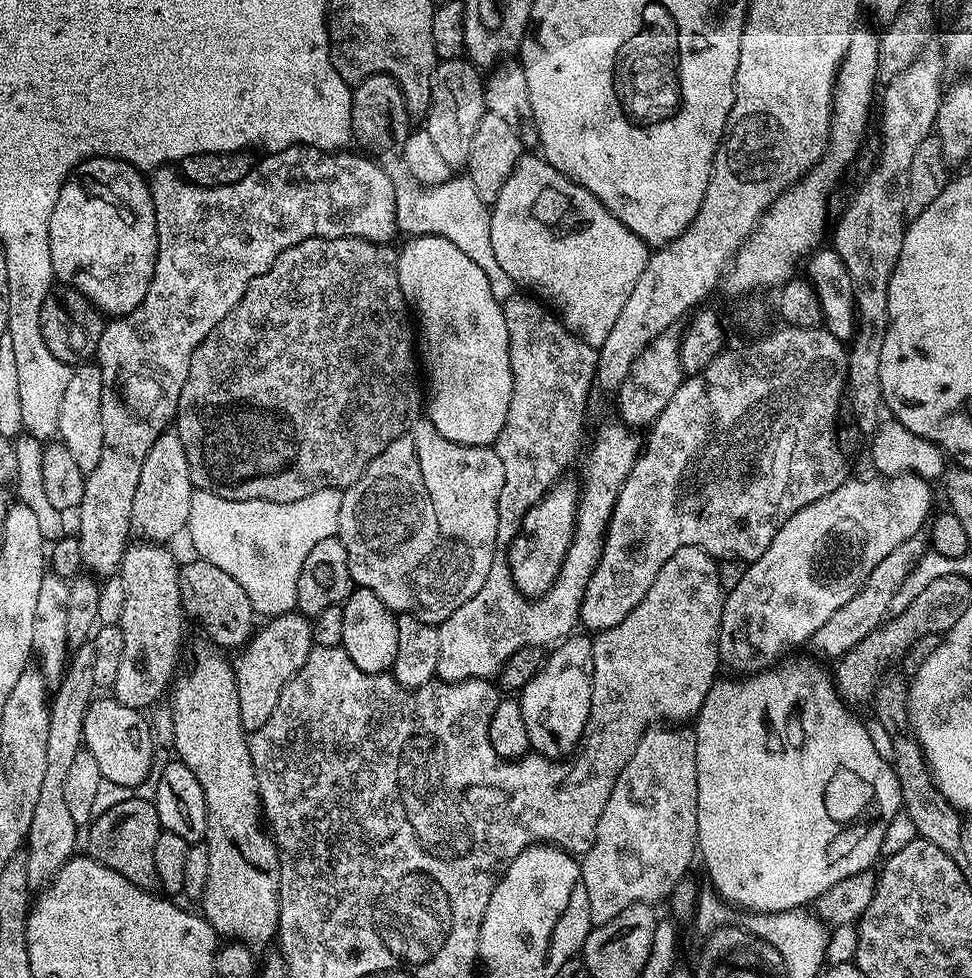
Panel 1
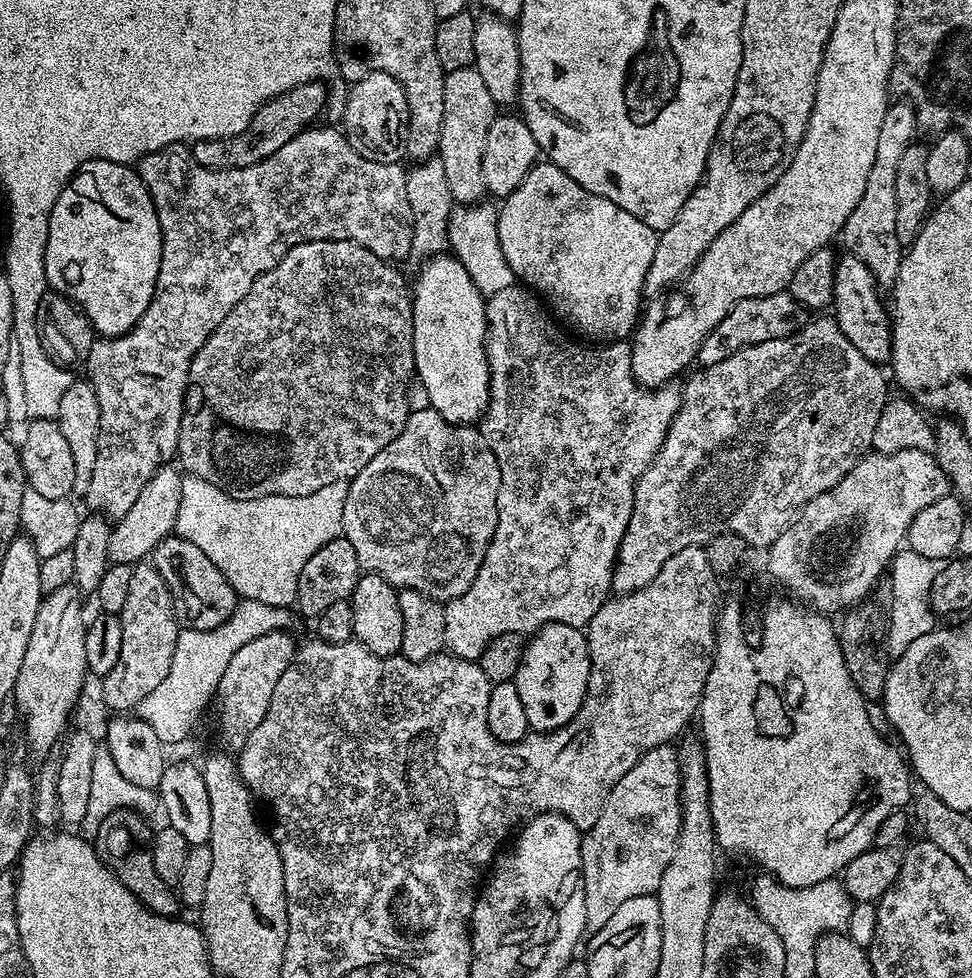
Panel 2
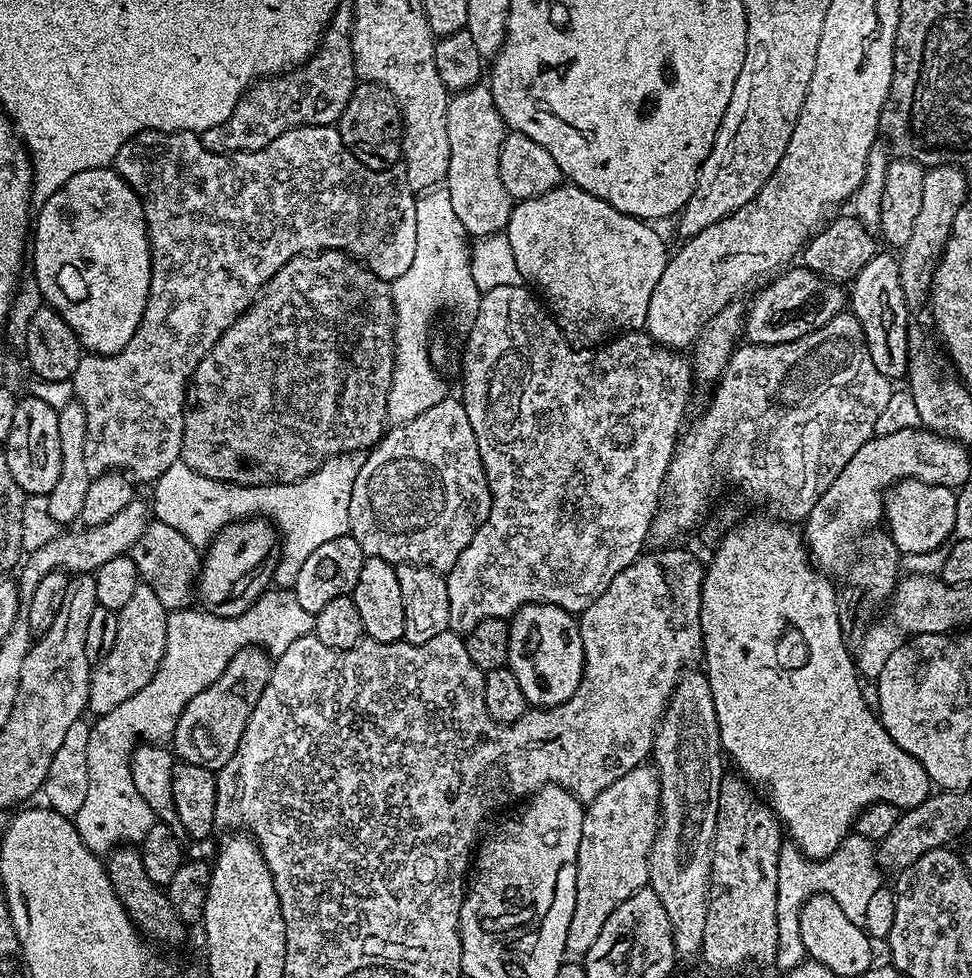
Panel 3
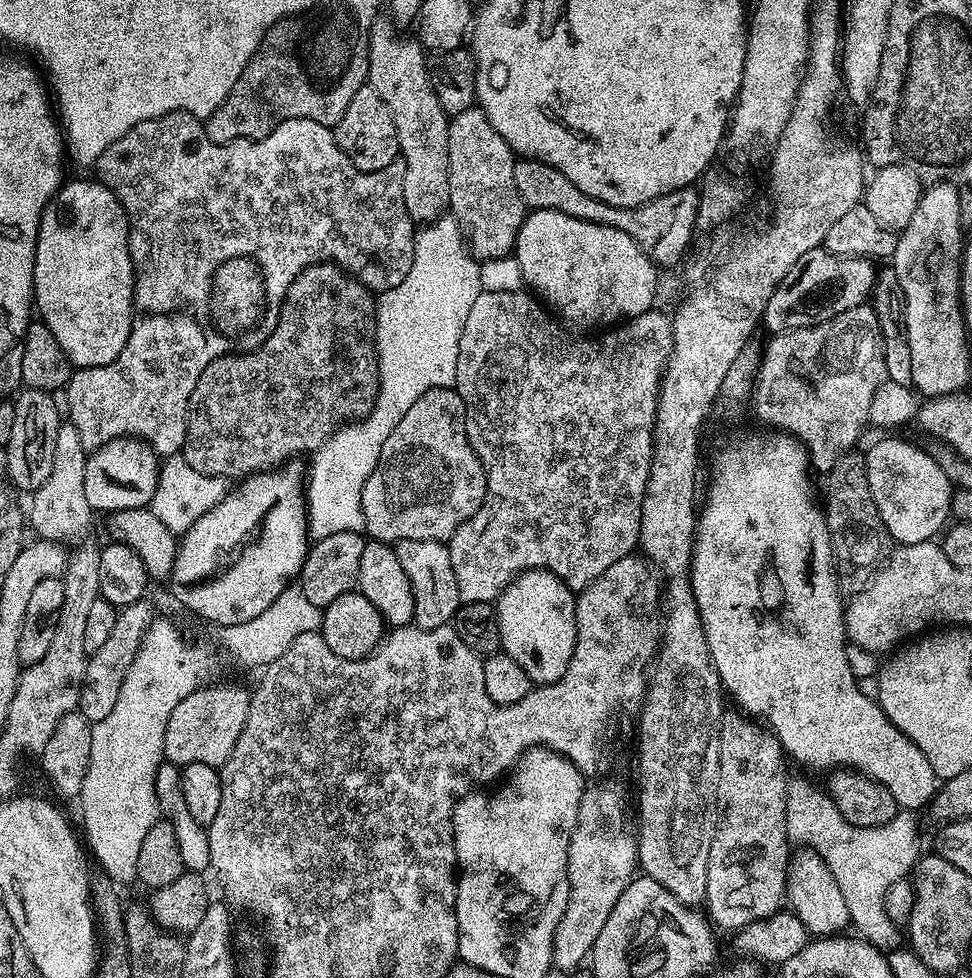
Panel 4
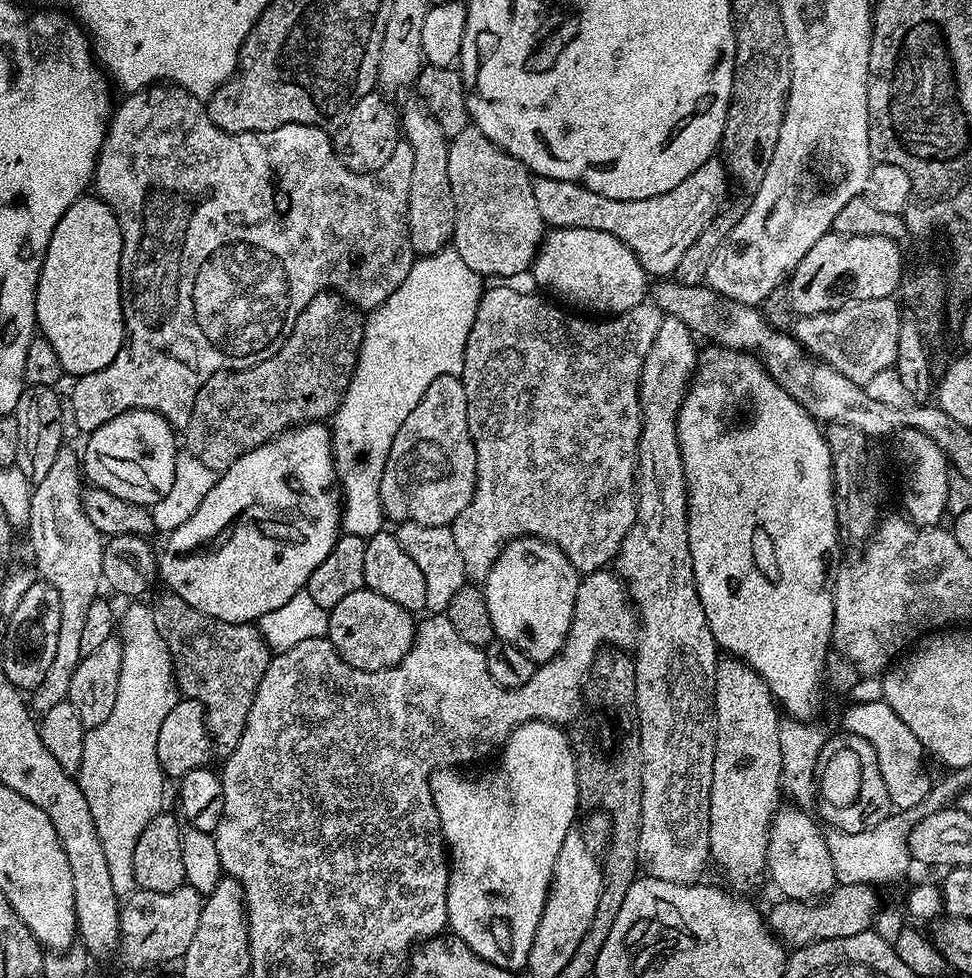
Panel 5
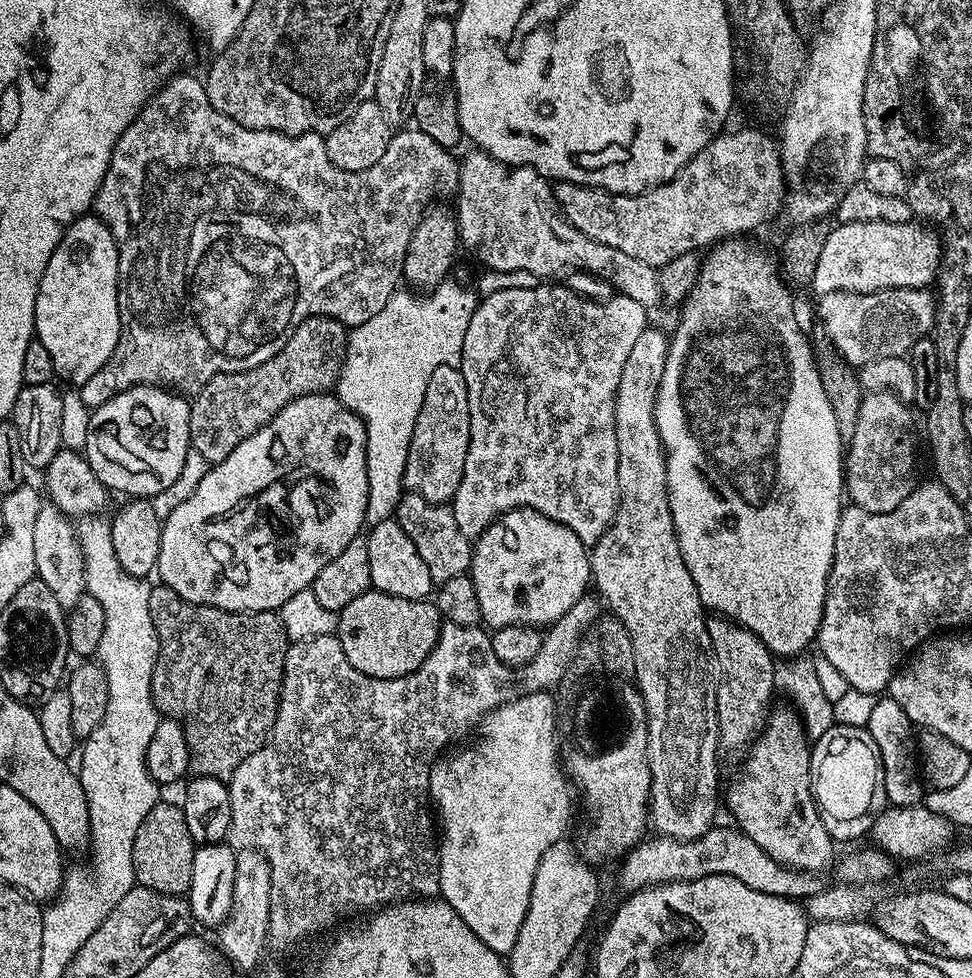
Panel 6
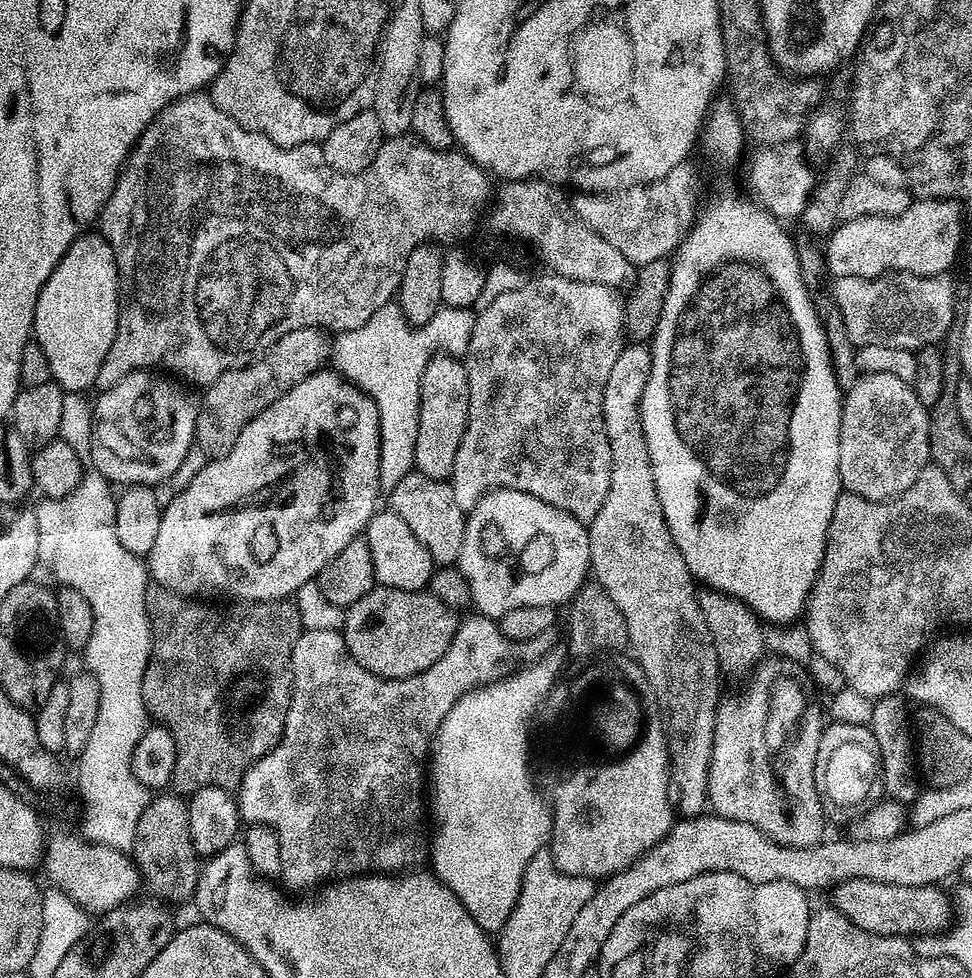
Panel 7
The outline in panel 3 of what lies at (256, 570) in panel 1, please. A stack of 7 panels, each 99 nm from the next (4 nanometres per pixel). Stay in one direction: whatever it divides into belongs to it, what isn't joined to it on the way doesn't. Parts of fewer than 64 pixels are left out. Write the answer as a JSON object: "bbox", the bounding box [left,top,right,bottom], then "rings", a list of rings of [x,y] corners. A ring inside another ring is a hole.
{"bbox":[150,454,362,589],"rings":[[[345,454],[329,456],[317,472],[312,472],[305,480],[297,484],[227,484],[214,478],[206,478],[198,474],[181,458],[175,460],[161,476],[151,485],[152,500],[150,508],[155,519],[166,522],[166,526],[174,526],[182,538],[191,542],[197,550],[207,549],[212,539],[224,529],[227,524],[235,524],[237,520],[249,518],[267,518],[282,537],[282,559],[277,563],[274,580],[281,588],[291,589],[298,578],[298,570],[302,570],[306,558],[318,550],[330,538],[349,535],[350,526],[350,494],[354,490],[354,478],[358,474],[362,460],[359,455]]]}

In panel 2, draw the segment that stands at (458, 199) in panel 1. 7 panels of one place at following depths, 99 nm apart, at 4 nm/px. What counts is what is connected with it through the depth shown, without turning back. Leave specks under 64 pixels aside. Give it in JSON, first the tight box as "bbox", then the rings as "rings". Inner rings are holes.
{"bbox":[448,202,517,298],"rings":[[[480,202],[475,206],[453,207],[452,217],[448,219],[448,243],[451,251],[462,262],[462,266],[466,266],[466,274],[470,274],[474,286],[478,286],[485,298],[517,283],[516,275],[510,270],[498,242],[497,215],[495,207],[491,208],[488,202]]]}

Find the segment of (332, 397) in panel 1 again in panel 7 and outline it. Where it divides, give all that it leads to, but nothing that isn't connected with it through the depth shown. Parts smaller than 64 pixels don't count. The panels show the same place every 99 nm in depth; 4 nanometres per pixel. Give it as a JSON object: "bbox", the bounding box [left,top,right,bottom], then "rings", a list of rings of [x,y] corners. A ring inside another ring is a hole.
{"bbox":[195,328,330,458],"rings":[[[299,328],[282,334],[282,338],[268,345],[266,351],[257,355],[251,364],[229,368],[203,389],[204,397],[199,397],[195,447],[201,448],[208,458],[230,454],[234,442],[238,442],[249,422],[258,418],[258,414],[262,414],[262,410],[269,408],[275,400],[282,398],[282,394],[298,386],[298,382],[321,371],[329,360],[330,340],[325,329]]]}

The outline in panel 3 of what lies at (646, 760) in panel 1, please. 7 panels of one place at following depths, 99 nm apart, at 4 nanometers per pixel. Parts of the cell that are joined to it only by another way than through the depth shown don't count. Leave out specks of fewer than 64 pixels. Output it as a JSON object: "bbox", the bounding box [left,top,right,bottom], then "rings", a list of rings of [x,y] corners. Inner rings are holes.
{"bbox":[566,766,660,958],"rings":[[[641,766],[622,774],[618,782],[606,786],[596,800],[584,809],[582,822],[582,842],[578,846],[578,882],[574,918],[570,918],[570,931],[566,934],[566,946],[573,957],[583,958],[594,946],[594,938],[602,934],[602,926],[614,914],[616,907],[638,890],[649,887],[648,859],[654,846],[654,838],[660,829],[660,776],[655,767]]]}

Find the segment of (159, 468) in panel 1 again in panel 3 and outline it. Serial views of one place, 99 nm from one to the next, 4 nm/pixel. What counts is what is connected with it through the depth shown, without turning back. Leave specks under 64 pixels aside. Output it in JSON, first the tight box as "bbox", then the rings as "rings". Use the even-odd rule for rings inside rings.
{"bbox":[18,498,149,602],"rings":[[[133,498],[121,512],[114,514],[114,518],[102,522],[96,528],[84,528],[79,530],[80,532],[65,531],[63,534],[59,534],[52,541],[47,542],[46,546],[31,552],[23,561],[22,567],[19,569],[20,576],[18,575],[21,601],[26,602],[32,597],[34,586],[38,586],[38,582],[42,582],[42,578],[46,578],[46,574],[57,570],[79,570],[84,574],[92,574],[102,566],[102,562],[110,562],[110,558],[118,558],[131,553],[134,542],[138,542],[138,538],[142,538],[149,523],[149,505],[145,501],[143,504],[140,498]]]}

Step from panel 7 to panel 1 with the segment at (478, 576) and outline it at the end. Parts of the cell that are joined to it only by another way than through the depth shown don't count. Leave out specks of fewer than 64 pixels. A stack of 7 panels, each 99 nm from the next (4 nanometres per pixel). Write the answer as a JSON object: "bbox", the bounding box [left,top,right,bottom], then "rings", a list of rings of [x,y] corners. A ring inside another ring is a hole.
{"bbox":[518,634,596,760],"rings":[[[573,634],[567,640],[559,641],[547,653],[544,665],[541,666],[540,672],[534,674],[534,678],[530,678],[530,682],[526,682],[526,686],[520,689],[518,699],[522,706],[522,719],[526,722],[526,734],[530,734],[530,742],[532,743],[531,751],[538,756],[544,756],[548,760],[564,760],[571,757],[577,751],[578,745],[583,741],[588,727],[588,719],[590,718],[590,698],[592,697],[592,687],[594,686],[594,670],[596,669],[596,655],[592,649],[592,640],[587,635]]]}

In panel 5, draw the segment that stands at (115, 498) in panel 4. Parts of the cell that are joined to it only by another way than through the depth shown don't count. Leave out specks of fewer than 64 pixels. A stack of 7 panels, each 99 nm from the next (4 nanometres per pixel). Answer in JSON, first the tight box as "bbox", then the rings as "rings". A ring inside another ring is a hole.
{"bbox":[82,408,178,506],"rings":[[[132,408],[87,433],[85,440],[88,441],[84,452],[82,448],[82,472],[89,485],[118,494],[126,502],[145,506],[166,498],[174,482],[178,436],[165,416],[154,410]]]}

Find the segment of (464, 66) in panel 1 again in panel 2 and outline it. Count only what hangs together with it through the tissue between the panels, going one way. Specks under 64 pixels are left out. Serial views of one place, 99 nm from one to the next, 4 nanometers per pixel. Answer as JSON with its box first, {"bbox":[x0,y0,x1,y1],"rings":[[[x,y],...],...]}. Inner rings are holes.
{"bbox":[438,67,498,206],"rings":[[[475,67],[463,68],[447,73],[444,78],[444,101],[446,110],[442,114],[442,138],[438,159],[446,166],[446,182],[450,182],[450,194],[460,206],[472,206],[486,196],[482,178],[482,150],[486,150],[486,134],[498,115],[498,105],[490,98],[482,78]]]}

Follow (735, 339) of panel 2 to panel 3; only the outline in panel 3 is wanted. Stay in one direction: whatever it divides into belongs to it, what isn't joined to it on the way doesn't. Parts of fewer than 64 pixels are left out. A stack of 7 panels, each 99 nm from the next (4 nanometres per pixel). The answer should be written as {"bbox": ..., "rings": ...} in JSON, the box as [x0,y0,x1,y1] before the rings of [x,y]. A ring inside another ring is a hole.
{"bbox":[743,267,845,344],"rings":[[[789,267],[768,283],[765,283],[763,285],[765,288],[753,298],[752,305],[750,303],[747,305],[743,335],[743,339],[747,343],[781,344],[782,342],[794,342],[794,338],[802,338],[806,334],[826,326],[826,322],[830,322],[830,318],[845,311],[845,289],[843,292],[840,289],[843,287],[839,283],[825,280],[824,277],[814,274],[809,268]]]}

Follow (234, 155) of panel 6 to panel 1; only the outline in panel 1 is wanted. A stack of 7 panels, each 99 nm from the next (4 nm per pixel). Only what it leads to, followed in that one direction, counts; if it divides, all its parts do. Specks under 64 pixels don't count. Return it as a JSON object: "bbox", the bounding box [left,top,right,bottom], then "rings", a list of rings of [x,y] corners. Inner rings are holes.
{"bbox":[78,146,397,578],"rings":[[[303,146],[287,148],[281,152],[265,155],[263,157],[265,160],[261,164],[260,161],[253,163],[252,168],[246,174],[246,178],[242,178],[233,184],[214,186],[213,188],[203,188],[197,184],[191,184],[172,166],[161,166],[151,173],[148,180],[148,189],[152,195],[154,210],[156,211],[156,261],[154,262],[154,274],[150,282],[150,290],[146,290],[146,298],[142,298],[142,302],[134,311],[128,313],[127,316],[109,319],[105,323],[102,338],[98,338],[98,350],[94,357],[94,362],[100,368],[102,374],[102,458],[98,458],[98,466],[94,466],[94,470],[87,473],[82,502],[78,509],[78,515],[80,515],[78,535],[82,546],[82,562],[84,568],[93,577],[107,578],[119,569],[124,551],[130,546],[128,536],[130,537],[132,532],[134,490],[138,490],[138,482],[142,474],[142,462],[146,458],[146,454],[150,454],[154,442],[159,440],[163,432],[175,421],[178,398],[182,394],[182,386],[186,382],[186,374],[190,370],[190,358],[194,354],[194,350],[203,342],[206,334],[210,334],[210,330],[214,330],[214,326],[218,326],[218,322],[222,322],[222,318],[226,318],[226,314],[230,314],[230,310],[234,310],[234,306],[242,298],[242,294],[251,280],[261,276],[283,252],[298,246],[304,240],[312,239],[313,236],[321,236],[322,238],[353,236],[363,240],[373,240],[375,244],[386,244],[393,239],[392,235],[397,235],[396,182],[393,173],[388,173],[382,165],[375,164],[374,161],[367,160],[367,158],[372,158],[367,155],[364,156],[355,156],[352,150],[323,152],[317,148],[305,148]]]}

